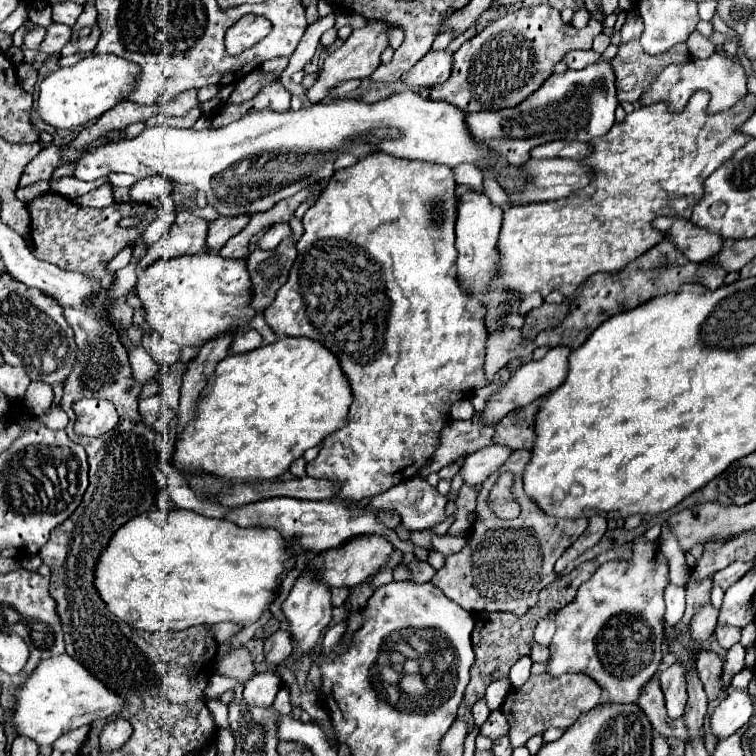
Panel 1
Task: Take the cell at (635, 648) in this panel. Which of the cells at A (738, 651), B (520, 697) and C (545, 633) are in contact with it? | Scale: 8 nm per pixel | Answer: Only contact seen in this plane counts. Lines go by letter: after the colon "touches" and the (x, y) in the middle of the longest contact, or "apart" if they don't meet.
A: apart
B: touches (579, 673)
C: touches (554, 630)

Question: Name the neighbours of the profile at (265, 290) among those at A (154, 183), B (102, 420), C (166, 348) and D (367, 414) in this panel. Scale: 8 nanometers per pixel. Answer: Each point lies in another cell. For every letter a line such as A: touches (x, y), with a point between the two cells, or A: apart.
A: apart
B: apart
C: apart
D: touches (286, 280)

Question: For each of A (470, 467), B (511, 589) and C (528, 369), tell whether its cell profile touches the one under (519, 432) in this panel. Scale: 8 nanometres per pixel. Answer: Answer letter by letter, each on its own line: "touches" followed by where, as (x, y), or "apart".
A: touches (503, 445)
B: touches (522, 449)
C: touches (518, 408)

